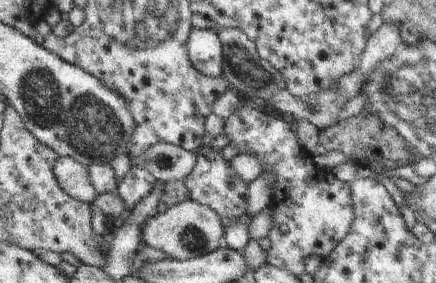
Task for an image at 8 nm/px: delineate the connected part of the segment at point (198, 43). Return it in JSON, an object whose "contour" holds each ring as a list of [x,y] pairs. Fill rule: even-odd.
{"contour":[[[195,27],[187,41],[191,63],[209,77],[221,77],[225,53],[218,33],[202,27]]]}

